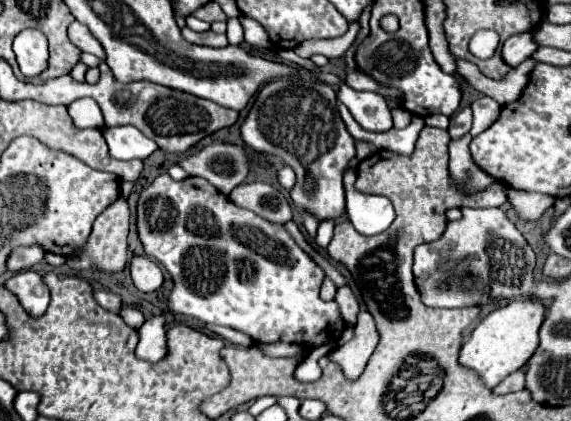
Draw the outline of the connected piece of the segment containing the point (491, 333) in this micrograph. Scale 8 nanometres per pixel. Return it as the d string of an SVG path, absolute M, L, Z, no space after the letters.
M515 299L513 303L491 311L471 333L469 341L463 343L459 353L459 365L473 369L485 383L485 387L493 389L507 375L521 369L533 351L539 345L537 331L543 323L545 307L533 299Z

